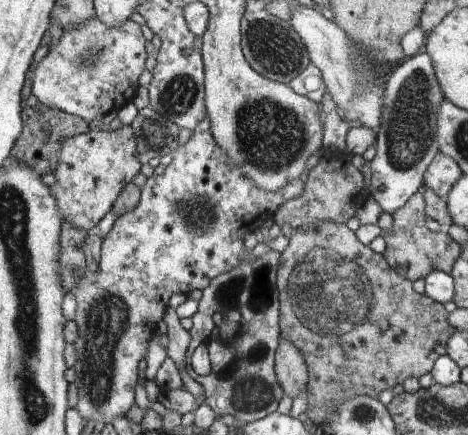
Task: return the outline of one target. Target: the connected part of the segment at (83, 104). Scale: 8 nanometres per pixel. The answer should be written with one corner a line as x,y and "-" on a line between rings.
98,17
92,18
92,22
84,22
84,26
70,26
63,29
60,41
50,53
48,53
34,68
32,76
31,94
38,98
40,104
61,110
66,114
80,116
88,124
102,120
111,110
118,111
133,98
139,86
140,74
146,66
146,48
144,48
144,34
140,32
140,26
128,19
122,26
109,27

